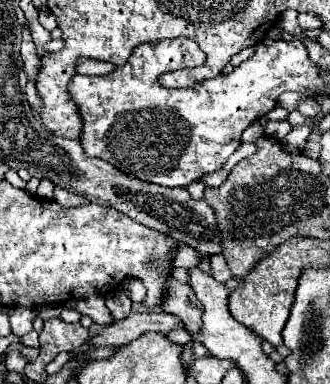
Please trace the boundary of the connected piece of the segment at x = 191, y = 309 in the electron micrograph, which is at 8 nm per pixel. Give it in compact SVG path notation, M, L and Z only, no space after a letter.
M168 275L166 277L166 297L164 297L164 303L160 303L160 307L162 307L162 311L180 317L190 331L200 329L202 307L198 303L194 291L190 289L190 285L180 283L178 279Z

